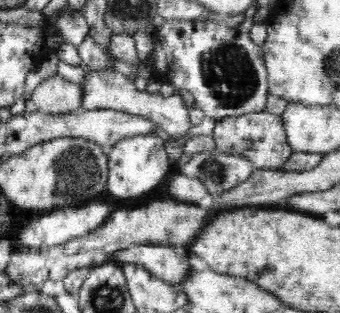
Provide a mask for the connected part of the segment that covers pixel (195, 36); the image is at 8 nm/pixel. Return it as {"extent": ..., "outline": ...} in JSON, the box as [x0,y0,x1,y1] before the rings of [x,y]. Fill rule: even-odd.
{"extent":[150,18,270,120],"outline":[[[252,18],[242,21],[234,28],[209,20],[166,20],[151,36],[153,53],[150,60],[157,70],[156,76],[162,82],[172,84],[175,91],[186,90],[194,98],[195,109],[216,120],[264,111],[267,96],[270,94],[269,80],[263,59],[263,47],[250,39],[250,28],[254,24]]]}

